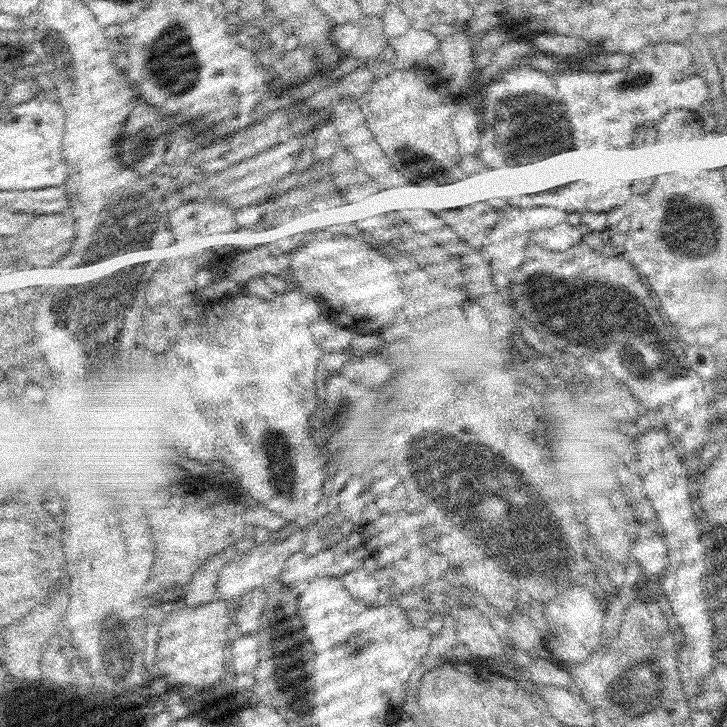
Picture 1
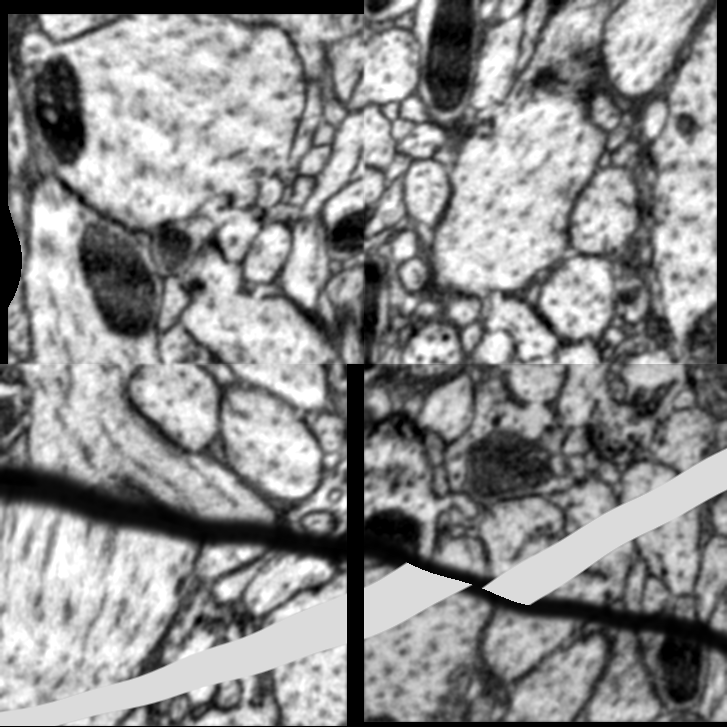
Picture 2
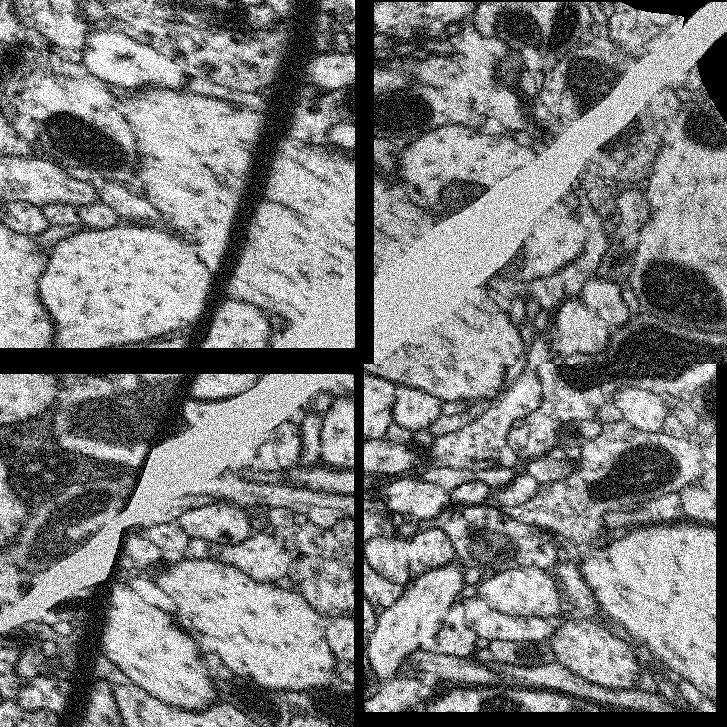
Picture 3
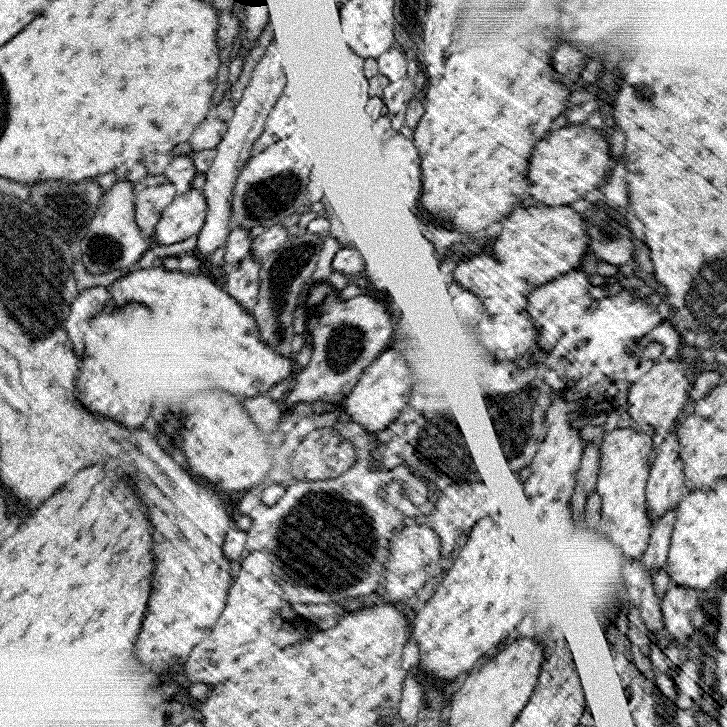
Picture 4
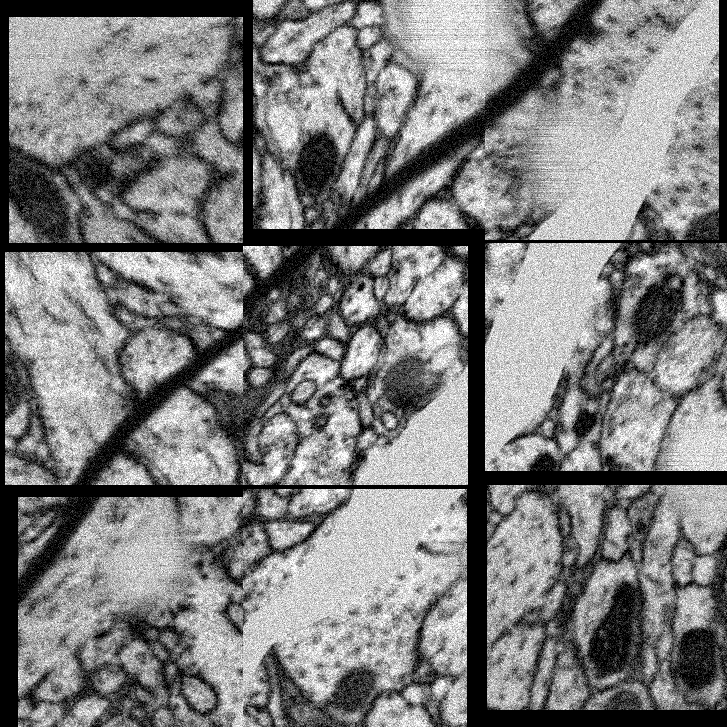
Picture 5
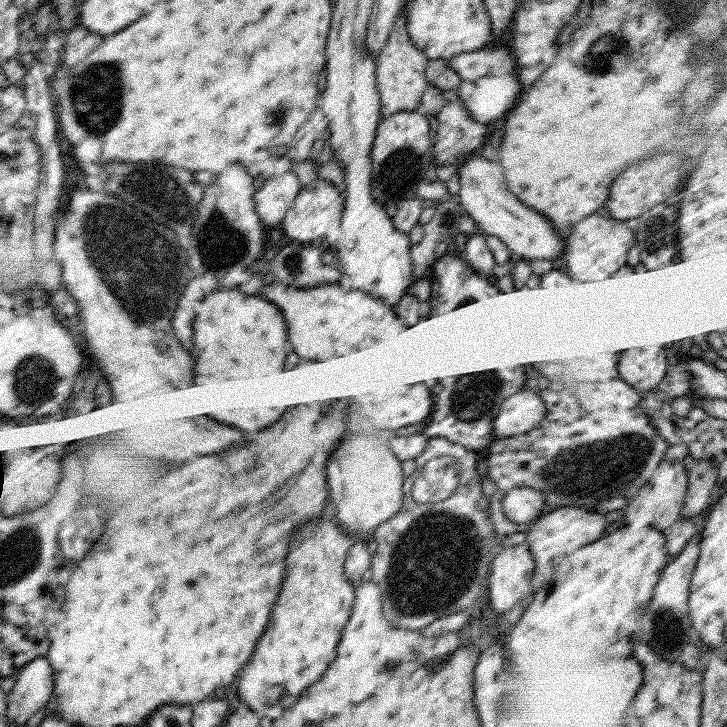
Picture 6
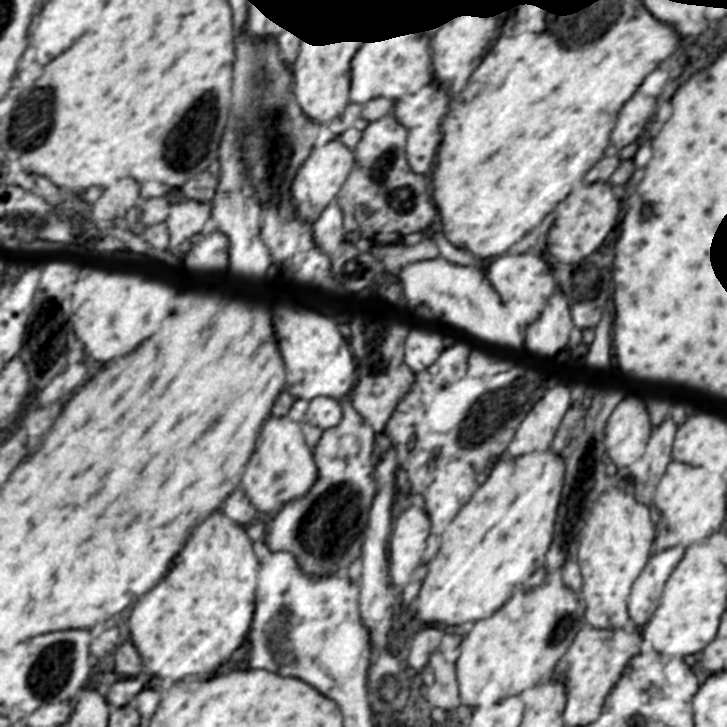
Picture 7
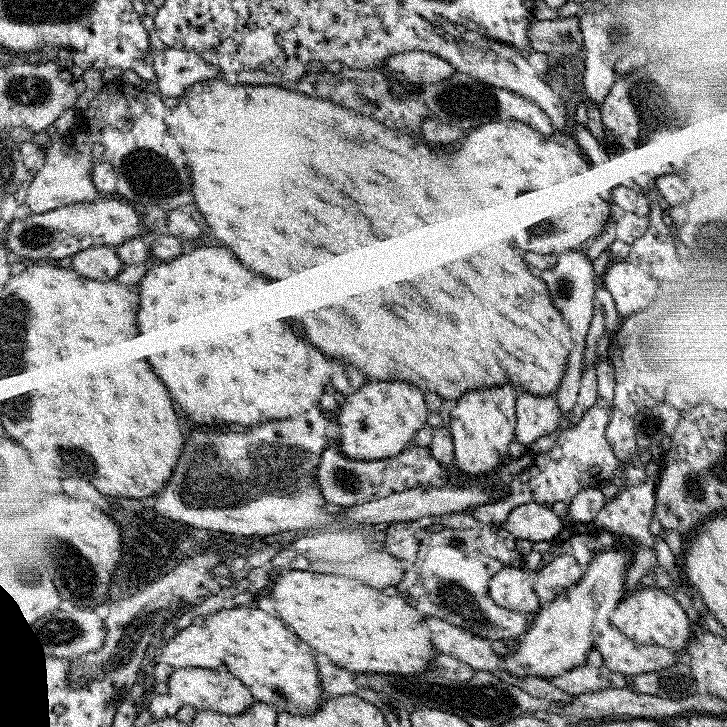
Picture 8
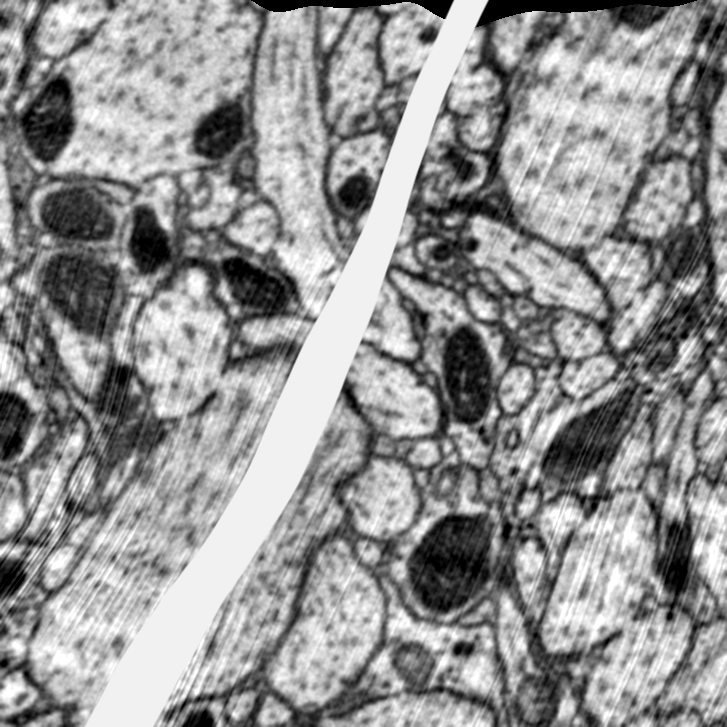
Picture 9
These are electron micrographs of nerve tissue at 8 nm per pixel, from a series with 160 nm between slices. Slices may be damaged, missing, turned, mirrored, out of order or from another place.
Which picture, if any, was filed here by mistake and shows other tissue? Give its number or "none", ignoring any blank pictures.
1

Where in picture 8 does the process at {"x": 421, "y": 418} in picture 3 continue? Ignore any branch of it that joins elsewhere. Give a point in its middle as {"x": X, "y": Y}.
{"x": 535, "y": 418}

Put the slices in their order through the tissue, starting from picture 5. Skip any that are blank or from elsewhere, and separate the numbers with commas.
5, 2, 4, 6, 9, 7, 8, 3

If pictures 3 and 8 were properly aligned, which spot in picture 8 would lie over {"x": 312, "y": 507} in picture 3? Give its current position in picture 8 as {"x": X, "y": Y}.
{"x": 437, "y": 525}

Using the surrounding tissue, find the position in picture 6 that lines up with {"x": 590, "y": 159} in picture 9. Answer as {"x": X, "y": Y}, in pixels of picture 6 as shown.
{"x": 604, "y": 141}

